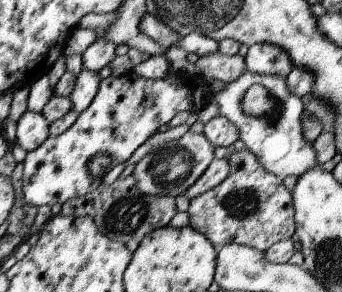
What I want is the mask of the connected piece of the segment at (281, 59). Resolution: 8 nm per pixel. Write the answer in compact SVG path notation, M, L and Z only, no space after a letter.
M256 43L250 46L245 57L245 65L247 71L252 73L278 77L288 77L293 69L290 55L282 47L270 43Z

